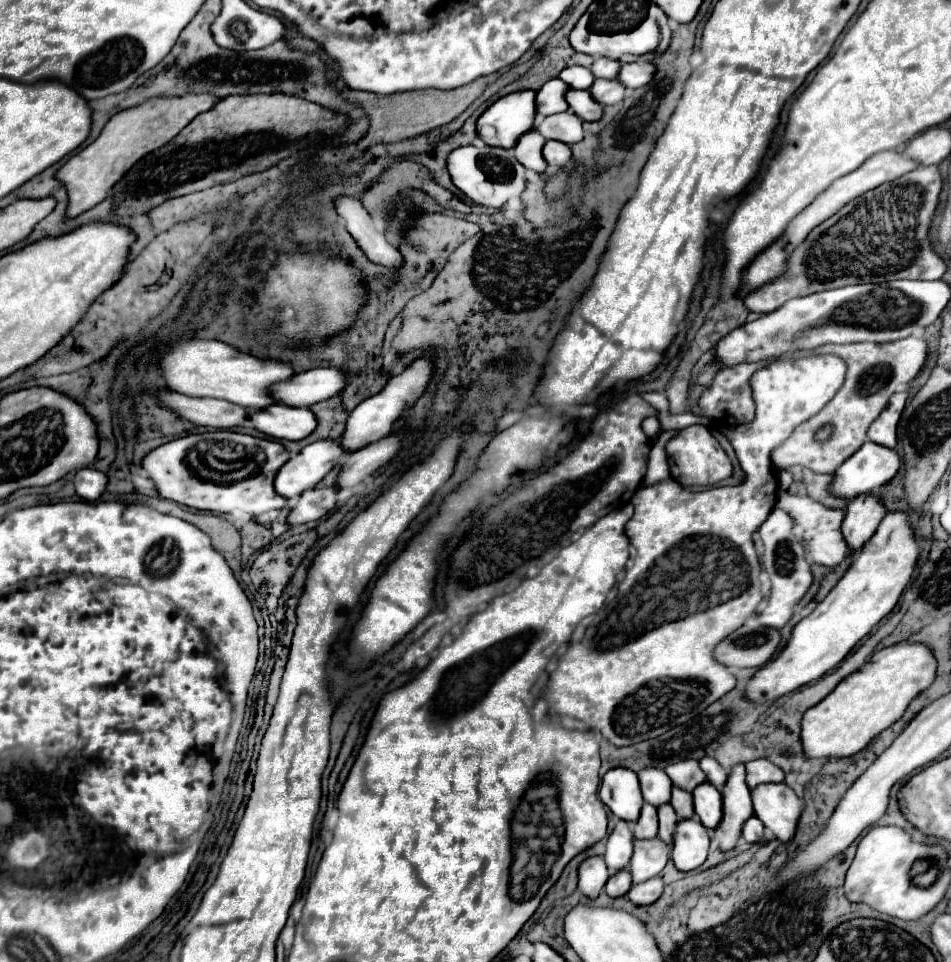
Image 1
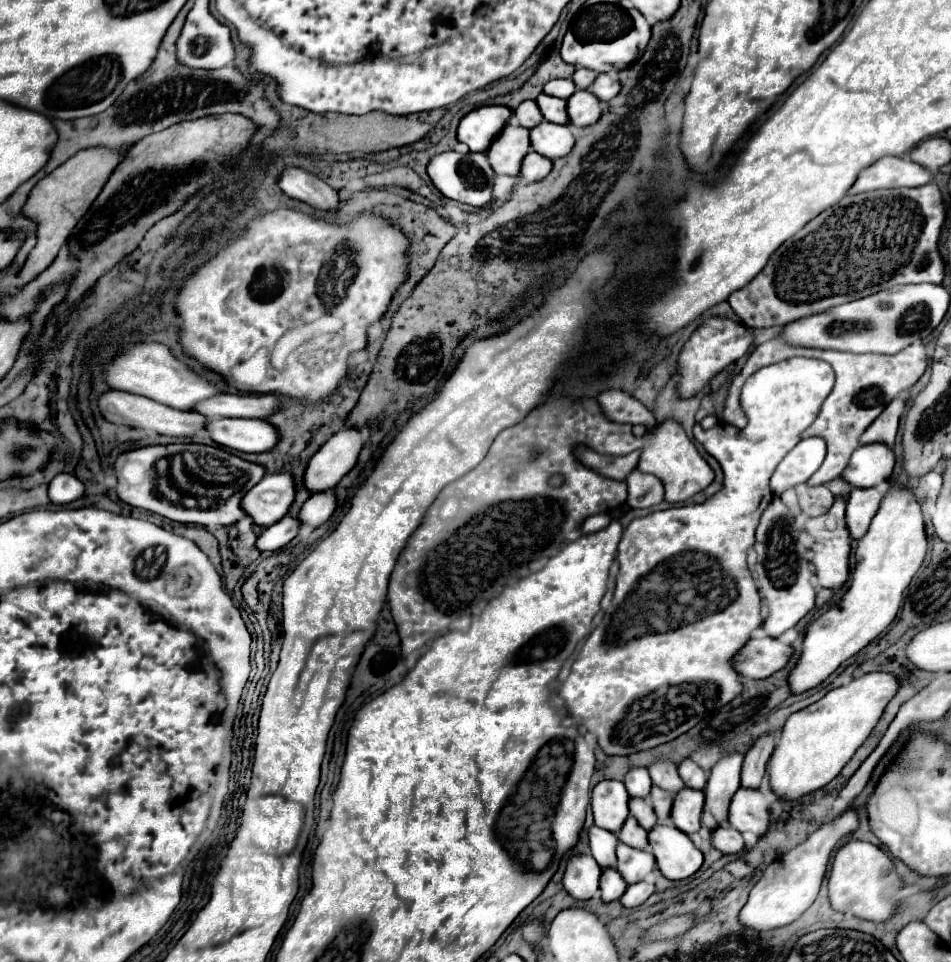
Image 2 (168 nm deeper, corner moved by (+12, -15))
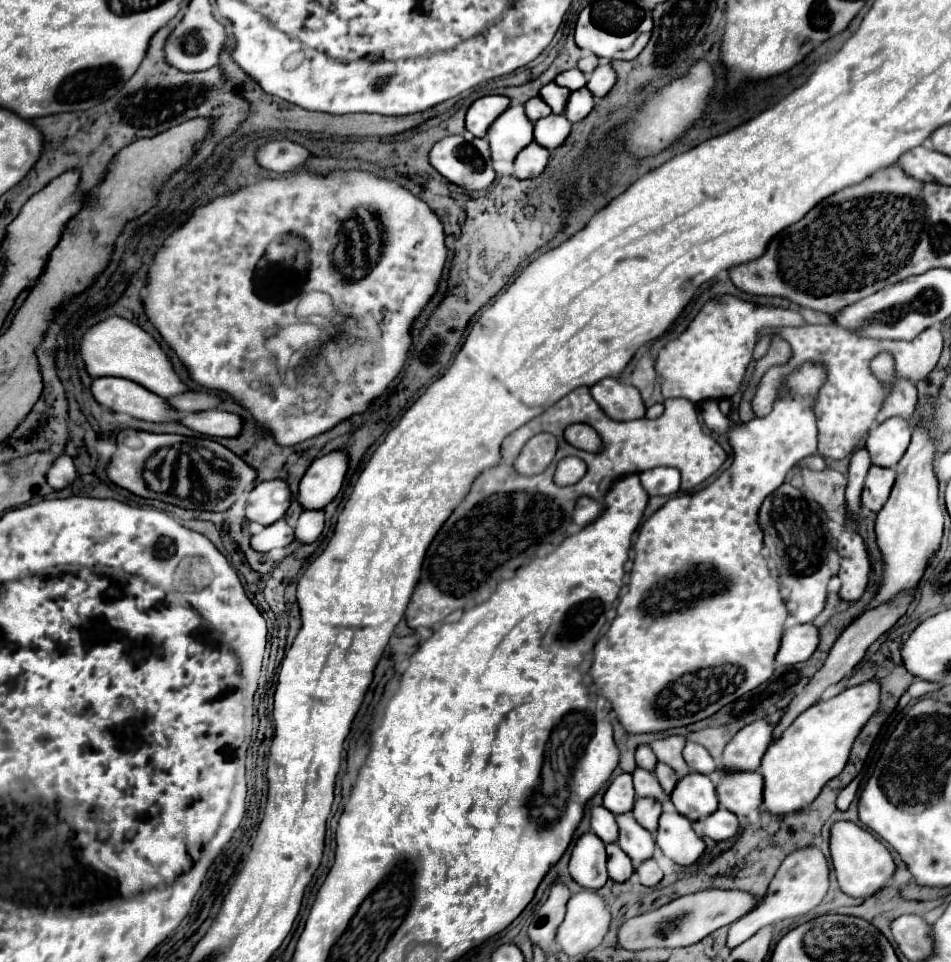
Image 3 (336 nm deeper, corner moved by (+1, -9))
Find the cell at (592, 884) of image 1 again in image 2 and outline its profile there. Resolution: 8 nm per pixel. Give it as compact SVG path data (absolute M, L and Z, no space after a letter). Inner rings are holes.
M590 853L576 855L568 861L562 883L566 893L570 893L574 899L586 901L586 899L592 899L594 893L598 891L600 875L602 875L602 869L598 867L598 863L592 859Z

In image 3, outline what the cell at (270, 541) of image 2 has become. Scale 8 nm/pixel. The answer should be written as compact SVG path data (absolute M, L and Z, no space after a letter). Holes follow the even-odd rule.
M281 519L269 527L265 527L261 533L255 533L251 537L251 547L259 553L269 553L275 547L285 547L293 541L293 529Z

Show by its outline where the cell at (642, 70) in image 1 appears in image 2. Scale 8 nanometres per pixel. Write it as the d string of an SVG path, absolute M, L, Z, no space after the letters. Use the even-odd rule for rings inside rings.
M600 73L596 77L596 81L592 83L590 91L600 101L610 101L610 99L614 99L620 93L620 87L622 87L622 83L616 79L616 75L612 75L612 73Z

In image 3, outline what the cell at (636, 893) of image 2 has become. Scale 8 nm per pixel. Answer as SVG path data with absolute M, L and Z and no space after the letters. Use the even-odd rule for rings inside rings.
M655 859L643 861L641 865L635 867L635 871L637 871L637 875L639 875L639 879L641 879L641 883L643 883L645 887L653 887L653 885L657 885L657 883L663 879L663 871L661 871L659 865L655 863Z

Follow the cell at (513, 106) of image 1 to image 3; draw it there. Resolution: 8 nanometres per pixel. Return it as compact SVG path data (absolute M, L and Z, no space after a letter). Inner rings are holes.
M487 95L477 99L467 111L467 129L475 137L485 137L487 127L509 107L509 99L503 95Z

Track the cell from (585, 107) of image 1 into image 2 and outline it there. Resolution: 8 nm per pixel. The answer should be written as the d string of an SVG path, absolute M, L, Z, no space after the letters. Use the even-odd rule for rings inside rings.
M538 95L536 103L544 115L546 121L558 123L558 125L568 125L568 113L566 113L566 101L550 95Z

